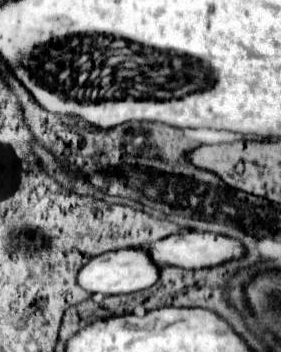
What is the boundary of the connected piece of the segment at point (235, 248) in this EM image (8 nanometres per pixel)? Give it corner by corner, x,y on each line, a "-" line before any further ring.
189,231
183,235
175,237
165,237
161,241
155,241
147,245
151,257
157,261
159,267
175,265
183,269
207,269
207,267
217,267
235,259
241,259
245,255
245,247
241,241
227,237
227,235
217,235
217,233
203,233
203,231

